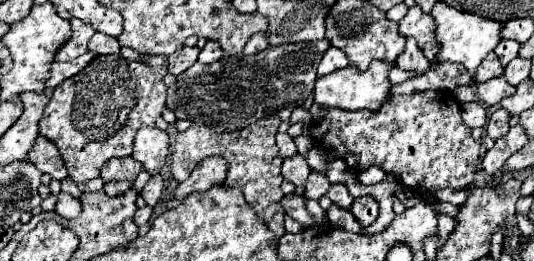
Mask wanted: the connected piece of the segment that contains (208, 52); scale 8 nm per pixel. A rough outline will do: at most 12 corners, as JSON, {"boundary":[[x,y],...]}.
{"boundary":[[207,41],[199,53],[201,63],[213,63],[221,55],[217,41]]}

